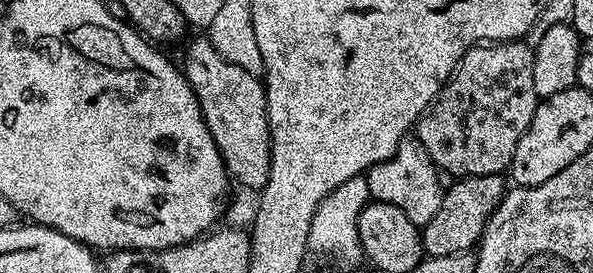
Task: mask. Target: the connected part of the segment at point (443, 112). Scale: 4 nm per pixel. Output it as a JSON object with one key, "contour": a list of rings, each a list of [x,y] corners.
{"contour":[[[514,40],[478,44],[461,57],[461,63],[449,77],[449,83],[437,93],[437,99],[417,119],[415,127],[415,136],[423,144],[423,148],[427,148],[438,171],[446,175],[453,174],[452,176],[483,176],[501,174],[512,167],[515,148],[523,132],[527,132],[539,101],[535,92],[533,51],[534,47],[528,42]]]}

